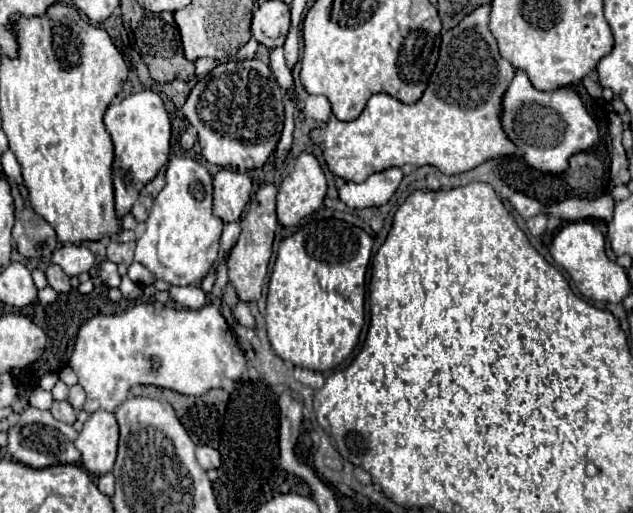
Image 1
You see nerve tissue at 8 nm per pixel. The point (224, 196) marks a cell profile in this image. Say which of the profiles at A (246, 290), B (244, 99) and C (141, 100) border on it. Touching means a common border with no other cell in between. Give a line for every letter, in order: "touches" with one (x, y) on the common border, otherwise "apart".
A: touches (247, 204)
B: touches (232, 169)
C: apart

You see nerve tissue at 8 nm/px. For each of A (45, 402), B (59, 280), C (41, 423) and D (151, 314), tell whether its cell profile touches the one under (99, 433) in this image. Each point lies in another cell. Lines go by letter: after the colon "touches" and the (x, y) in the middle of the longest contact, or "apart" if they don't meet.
A: apart
B: apart
C: touches (77, 448)
D: touches (99, 410)

